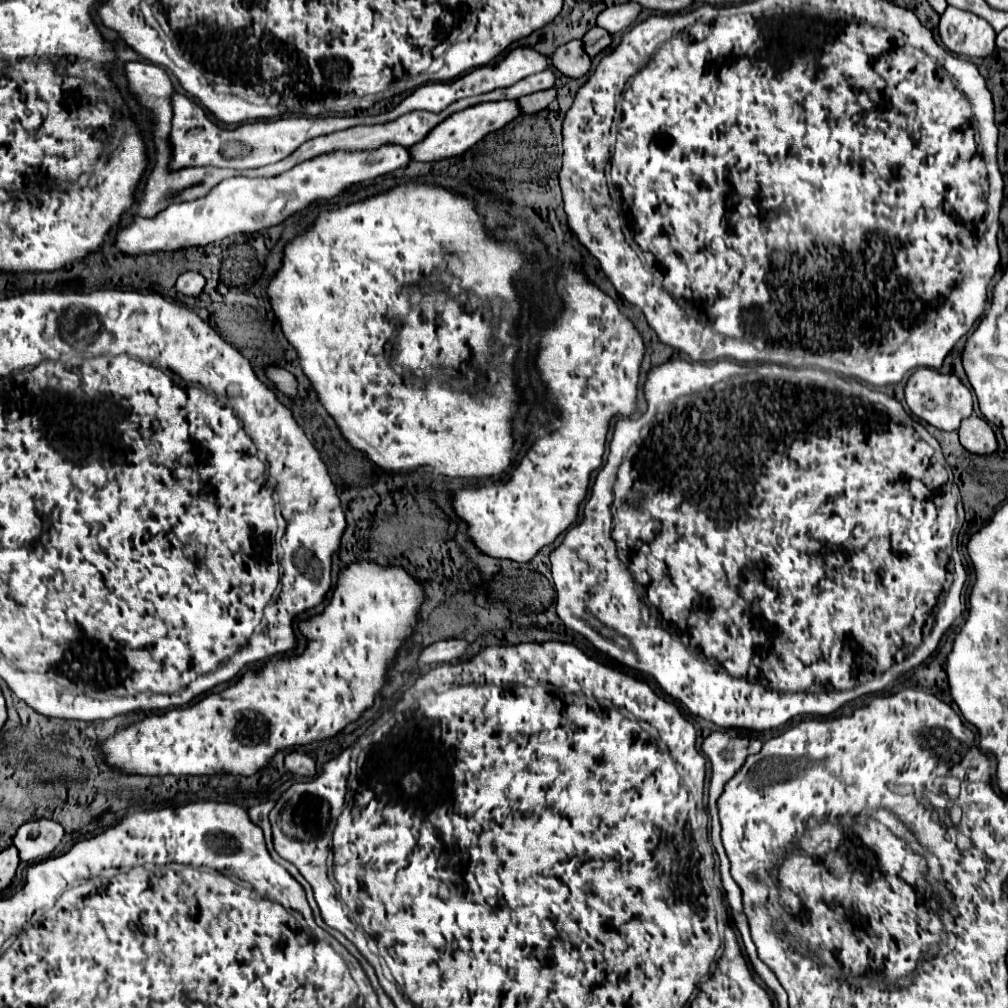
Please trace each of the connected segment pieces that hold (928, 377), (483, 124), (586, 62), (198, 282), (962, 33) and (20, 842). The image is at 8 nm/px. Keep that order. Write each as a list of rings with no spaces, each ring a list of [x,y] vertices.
[[[920,368],[916,370],[906,384],[906,404],[912,414],[926,420],[930,426],[946,432],[954,432],[960,428],[960,422],[974,412],[974,396],[972,392],[958,380],[954,374],[942,374],[938,370]]]
[[[504,100],[504,102],[486,102],[486,104],[478,104],[472,106],[468,110],[456,112],[452,116],[448,116],[442,124],[438,124],[420,144],[414,144],[410,148],[412,152],[412,160],[420,160],[420,162],[432,162],[432,160],[442,160],[442,158],[450,158],[450,156],[458,156],[464,150],[472,148],[476,142],[480,142],[484,136],[504,128],[506,124],[510,124],[514,118],[518,118],[520,106],[512,100]]]
[[[572,40],[556,50],[556,54],[552,56],[552,66],[570,78],[582,78],[590,72],[592,60],[584,52],[582,40]]]
[[[184,272],[176,280],[176,290],[186,296],[198,296],[204,288],[204,276],[198,272]]]
[[[952,6],[940,16],[940,38],[942,44],[958,56],[986,58],[996,50],[996,32],[990,24],[972,12]]]
[[[48,818],[26,822],[18,828],[14,836],[14,846],[20,852],[20,860],[44,860],[60,844],[64,828]]]

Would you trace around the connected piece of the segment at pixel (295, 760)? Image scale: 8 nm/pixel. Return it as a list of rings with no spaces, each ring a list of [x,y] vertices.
[[[293,750],[286,756],[286,768],[292,774],[302,778],[314,778],[317,774],[316,763],[313,758],[302,751]]]

